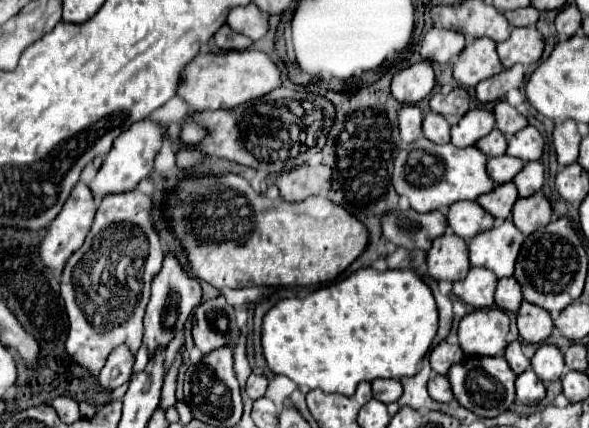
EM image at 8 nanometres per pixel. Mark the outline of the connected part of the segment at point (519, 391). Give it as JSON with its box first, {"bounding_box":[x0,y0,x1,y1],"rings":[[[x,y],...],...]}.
{"bounding_box":[516,369,546,405],"rings":[[[532,369],[524,371],[516,379],[516,397],[526,405],[540,403],[546,397],[546,387],[544,387],[544,383],[538,379],[538,375]]]}

